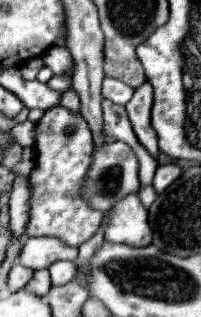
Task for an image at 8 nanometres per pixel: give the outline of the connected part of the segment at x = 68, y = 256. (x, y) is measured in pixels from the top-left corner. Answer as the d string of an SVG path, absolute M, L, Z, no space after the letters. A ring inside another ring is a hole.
M42 236L42 238L28 238L18 260L26 268L42 270L42 268L50 268L50 264L58 260L74 262L76 258L78 258L78 248L60 244L58 238Z

